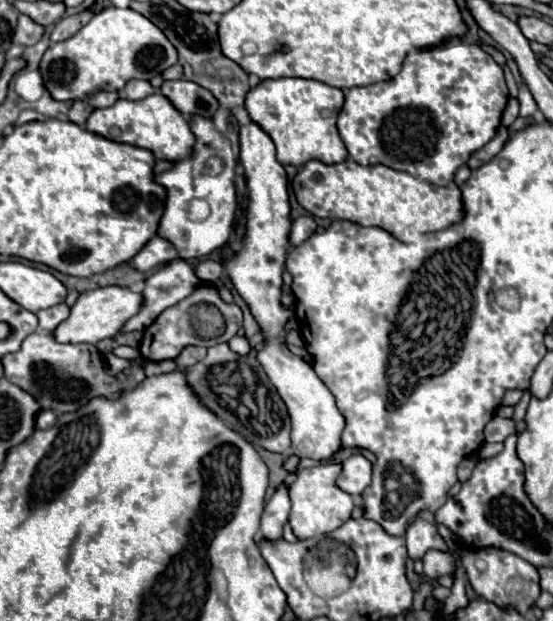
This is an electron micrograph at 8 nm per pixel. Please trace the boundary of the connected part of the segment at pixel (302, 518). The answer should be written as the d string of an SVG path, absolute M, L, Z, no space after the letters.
M318 463L310 469L302 469L296 481L290 485L290 499L292 499L290 527L298 539L310 539L316 535L332 533L342 523L346 523L346 519L350 519L350 513L354 509L354 499L352 495L336 487L338 475L340 475L340 465Z

